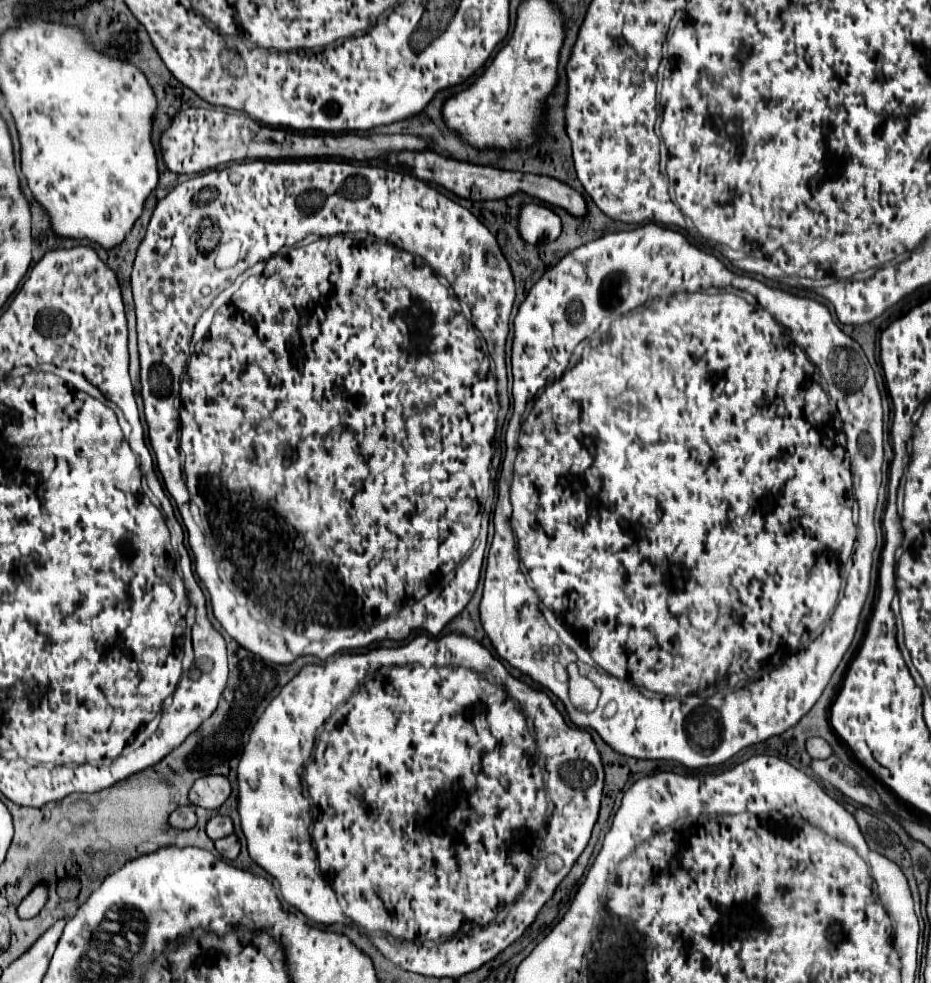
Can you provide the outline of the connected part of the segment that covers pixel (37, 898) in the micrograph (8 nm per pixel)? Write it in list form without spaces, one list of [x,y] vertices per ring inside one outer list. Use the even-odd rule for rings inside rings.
[[[36,887],[22,903],[20,903],[20,907],[18,907],[18,917],[20,919],[32,919],[34,915],[38,915],[38,911],[44,907],[44,903],[46,903],[46,897],[48,897],[48,893],[46,893],[46,889],[44,887]]]

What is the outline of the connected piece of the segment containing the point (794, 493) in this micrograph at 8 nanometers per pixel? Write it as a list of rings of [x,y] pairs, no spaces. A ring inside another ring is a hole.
[[[648,223],[648,224],[645,224],[645,225],[643,225],[643,226],[639,226],[639,227],[637,227],[637,228],[635,228],[635,229],[630,229],[630,230],[626,230],[626,231],[618,231],[618,232],[613,232],[613,233],[607,233],[607,234],[605,234],[605,235],[602,235],[602,237],[598,237],[598,239],[594,239],[594,241],[590,241],[590,243],[586,243],[586,245],[582,245],[582,247],[578,247],[578,249],[574,249],[574,251],[572,251],[572,253],[568,253],[568,255],[566,255],[566,257],[564,257],[564,259],[562,259],[562,261],[560,261],[560,263],[558,263],[558,265],[554,265],[554,267],[552,267],[552,269],[548,269],[548,271],[546,271],[546,273],[544,273],[544,275],[542,275],[542,279],[540,279],[540,281],[538,281],[538,283],[536,283],[536,285],[534,285],[534,287],[532,287],[532,289],[530,289],[530,293],[528,293],[528,297],[526,297],[526,299],[524,299],[524,303],[522,303],[522,305],[520,305],[520,311],[518,311],[518,315],[516,315],[516,319],[514,319],[514,343],[512,343],[512,375],[514,375],[514,385],[512,385],[512,395],[514,395],[514,413],[512,413],[512,419],[510,419],[510,425],[508,425],[508,431],[506,431],[506,437],[516,437],[516,429],[520,429],[520,431],[518,431],[518,455],[516,455],[516,461],[514,461],[514,479],[512,479],[512,487],[510,487],[510,486],[509,486],[509,484],[508,484],[508,488],[507,488],[507,487],[505,487],[505,488],[506,488],[506,489],[504,489],[504,488],[501,488],[501,489],[500,489],[500,488],[499,488],[499,489],[498,489],[498,500],[497,500],[497,503],[496,503],[496,511],[494,511],[494,527],[496,527],[496,533],[494,533],[494,541],[492,541],[492,547],[490,547],[490,555],[488,555],[488,567],[486,567],[486,579],[484,579],[484,588],[483,588],[483,594],[482,594],[482,603],[480,603],[480,619],[482,619],[482,627],[483,627],[483,629],[484,629],[484,631],[486,631],[486,633],[488,633],[488,637],[490,637],[490,641],[492,641],[492,645],[494,645],[494,647],[496,647],[496,651],[498,651],[498,655],[500,655],[500,657],[502,657],[502,659],[506,659],[506,661],[508,661],[508,663],[510,663],[510,665],[512,665],[512,667],[516,667],[516,669],[520,669],[520,671],[522,671],[522,673],[526,673],[526,675],[530,675],[530,677],[532,677],[532,679],[534,679],[534,681],[538,681],[538,683],[542,683],[542,685],[544,685],[544,687],[548,687],[548,689],[550,689],[550,691],[552,691],[552,693],[554,693],[554,695],[558,695],[558,697],[560,697],[560,699],[562,699],[562,701],[564,701],[564,705],[566,705],[566,709],[568,709],[568,713],[570,713],[570,719],[572,719],[572,721],[574,721],[574,723],[576,723],[576,725],[578,725],[578,727],[592,727],[592,729],[596,729],[596,731],[598,731],[598,733],[600,733],[600,737],[602,737],[602,739],[604,739],[604,741],[606,741],[606,743],[608,743],[608,745],[610,745],[610,747],[612,747],[612,749],[616,749],[616,751],[618,751],[618,753],[622,753],[622,755],[628,755],[628,757],[638,757],[638,759],[672,759],[672,761],[678,761],[678,763],[682,763],[682,765],[686,765],[686,767],[706,767],[706,765],[718,765],[718,763],[724,763],[724,761],[728,761],[728,759],[730,759],[730,757],[732,757],[732,755],[736,755],[736,753],[738,753],[738,751],[742,751],[742,749],[744,749],[744,747],[750,747],[750,745],[754,745],[754,743],[760,743],[760,741],[766,741],[766,739],[770,739],[770,737],[774,737],[774,735],[780,735],[780,733],[784,733],[784,731],[788,731],[788,729],[790,729],[790,727],[792,727],[792,725],[796,725],[796,723],[798,723],[798,721],[800,721],[800,719],[802,719],[802,717],[804,717],[804,715],[806,715],[806,713],[808,713],[808,711],[810,711],[810,707],[812,707],[812,705],[814,705],[814,703],[816,703],[816,701],[818,701],[818,697],[820,697],[820,695],[822,695],[822,691],[824,691],[824,687],[826,687],[826,685],[828,685],[828,681],[830,681],[830,677],[832,677],[832,673],[834,673],[834,671],[836,671],[836,667],[838,667],[838,663],[840,663],[840,661],[842,661],[842,657],[844,657],[844,653],[846,653],[846,649],[848,649],[848,647],[850,647],[850,645],[851,645],[851,643],[852,643],[852,641],[853,641],[853,638],[854,638],[854,635],[855,635],[855,632],[856,632],[856,629],[857,629],[857,625],[858,625],[858,623],[859,623],[859,618],[860,618],[860,611],[862,611],[862,608],[863,608],[863,606],[864,606],[864,603],[865,603],[865,601],[866,601],[866,595],[868,595],[868,585],[870,585],[870,567],[872,567],[872,551],[874,551],[874,545],[876,545],[876,531],[874,531],[874,507],[876,507],[876,497],[878,497],[878,492],[879,492],[879,489],[880,489],[880,486],[881,486],[881,481],[882,481],[882,470],[881,470],[881,469],[882,469],[882,465],[883,465],[883,462],[884,462],[884,421],[883,421],[883,408],[882,408],[882,399],[880,399],[880,391],[878,391],[878,385],[876,385],[876,377],[874,377],[874,371],[872,371],[872,367],[870,367],[870,363],[868,363],[868,359],[866,359],[866,355],[864,355],[864,351],[862,351],[862,349],[860,349],[860,345],[858,345],[858,343],[856,343],[856,341],[854,341],[854,339],[852,339],[852,337],[848,337],[848,335],[846,335],[846,333],[842,333],[842,331],[840,331],[840,329],[838,329],[838,325],[836,325],[836,323],[834,323],[834,321],[832,321],[832,315],[830,315],[830,311],[828,311],[828,307],[826,307],[826,305],[822,305],[822,303],[818,303],[818,301],[816,301],[816,299],[810,299],[810,297],[798,297],[798,295],[792,295],[792,293],[788,293],[788,291],[784,291],[784,289],[774,289],[774,287],[768,287],[768,285],[764,285],[764,283],[760,283],[760,281],[756,281],[756,279],[752,279],[752,277],[744,277],[744,275],[736,275],[736,273],[732,273],[732,271],[730,271],[730,269],[728,269],[728,267],[726,267],[726,265],[724,265],[724,263],[722,263],[722,261],[720,261],[720,259],[718,259],[718,257],[714,257],[714,255],[710,255],[710,253],[704,253],[704,251],[700,251],[700,249],[696,249],[696,247],[694,247],[694,245],[690,245],[690,243],[688,243],[688,239],[686,239],[686,237],[685,237],[685,236],[684,236],[684,235],[683,235],[683,234],[682,234],[682,233],[680,233],[680,232],[679,232],[679,231],[677,231],[677,230],[674,230],[674,229],[671,229],[671,228],[667,228],[667,229],[664,229],[664,226],[660,226],[660,225],[654,225],[654,223]],[[750,293],[752,293],[752,295],[754,295],[754,297],[756,297],[756,301],[758,301],[758,303],[760,303],[760,305],[762,305],[762,307],[754,307],[754,305],[753,305],[753,296],[752,296],[752,295],[751,295],[751,294],[750,294]],[[578,343],[580,343],[580,345],[582,345],[582,351],[580,351],[580,355],[576,355],[576,357],[574,357],[574,359],[572,359],[572,363],[570,363],[570,365],[568,365],[568,361],[570,361],[570,357],[572,357],[572,351],[574,351],[574,347],[576,347],[576,345],[578,345]],[[820,373],[822,373],[822,377],[824,377],[824,379],[826,379],[826,383],[828,383],[828,391],[826,391],[826,389],[824,389],[824,383],[822,383],[822,381],[820,381]],[[530,399],[532,399],[532,401],[534,401],[534,405],[532,405],[532,411],[530,411],[530,415],[528,415],[528,417],[526,417],[526,419],[524,419],[524,421],[522,421],[522,415],[524,415],[524,409],[526,409],[526,403],[528,403],[528,401],[530,401]],[[566,646],[568,646],[568,647],[569,647],[569,648],[570,648],[570,649],[572,649],[572,650],[573,650],[573,651],[574,651],[574,652],[575,652],[575,654],[576,654],[576,655],[577,655],[577,659],[578,659],[578,665],[584,665],[584,666],[585,666],[585,671],[584,671],[584,674],[585,674],[585,676],[586,676],[586,677],[590,677],[590,679],[592,679],[592,681],[594,681],[594,685],[596,685],[596,687],[598,687],[598,689],[600,689],[600,691],[602,691],[602,695],[600,695],[600,701],[598,701],[598,707],[596,707],[596,711],[580,711],[580,709],[576,709],[576,707],[574,707],[574,705],[572,705],[572,701],[570,701],[570,699],[569,699],[569,696],[568,696],[568,682],[562,682],[562,681],[558,681],[558,679],[556,679],[556,678],[555,678],[555,676],[554,676],[554,673],[556,673],[556,667],[554,667],[554,665],[562,665],[562,667],[564,667],[564,669],[566,669],[566,667],[568,667],[568,663],[570,663],[570,659],[574,659],[574,655],[572,655],[572,651],[570,651],[570,649],[568,649],[568,647],[566,647]],[[642,689],[646,689],[646,691],[650,691],[650,693],[660,693],[660,695],[644,695],[644,693],[642,693]]]

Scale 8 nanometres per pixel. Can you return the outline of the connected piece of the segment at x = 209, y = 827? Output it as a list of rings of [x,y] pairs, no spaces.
[[[216,815],[212,817],[208,823],[206,823],[206,835],[216,841],[216,839],[222,839],[226,835],[232,833],[232,821],[230,817],[222,817],[222,815]]]

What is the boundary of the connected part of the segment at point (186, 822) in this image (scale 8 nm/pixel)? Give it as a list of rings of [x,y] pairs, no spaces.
[[[180,807],[168,817],[168,823],[172,829],[190,829],[196,825],[196,813],[190,807]]]

